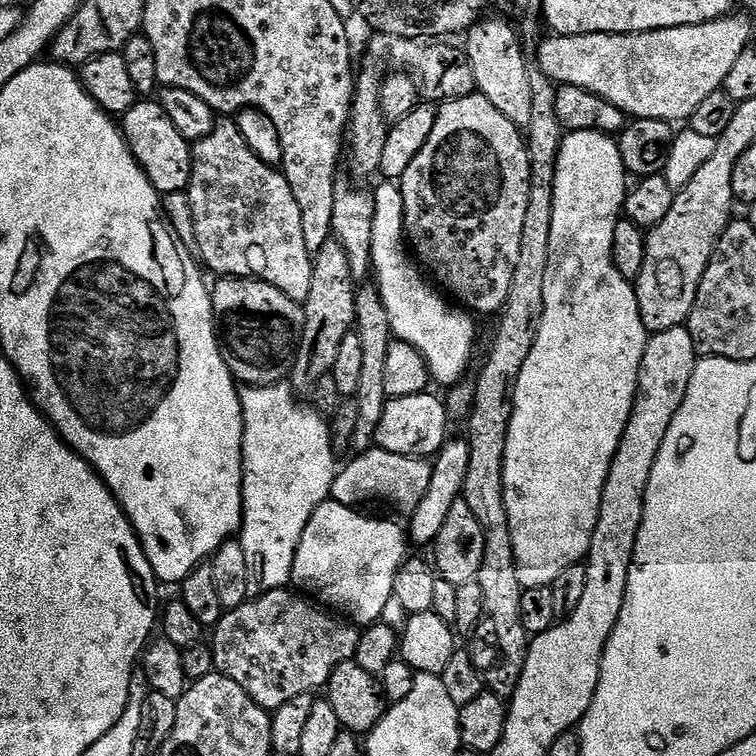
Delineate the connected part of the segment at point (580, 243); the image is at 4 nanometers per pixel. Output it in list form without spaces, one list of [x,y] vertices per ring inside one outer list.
[[[568,132],[564,141],[560,143],[558,164],[554,174],[554,219],[550,226],[550,262],[546,266],[542,322],[538,326],[538,338],[534,338],[534,350],[530,350],[530,358],[526,358],[522,366],[522,374],[518,374],[518,386],[512,403],[512,417],[508,427],[506,454],[504,455],[504,502],[514,546],[516,573],[520,579],[521,589],[550,586],[554,578],[558,578],[558,574],[566,570],[566,566],[579,564],[587,557],[594,538],[594,530],[598,526],[602,490],[606,486],[612,459],[616,456],[620,439],[626,430],[632,407],[636,401],[642,354],[646,350],[650,334],[644,329],[633,281],[622,278],[622,274],[618,274],[616,259],[612,256],[612,247],[616,241],[616,221],[621,219],[624,202],[629,193],[626,188],[625,173],[619,143],[607,132]]]

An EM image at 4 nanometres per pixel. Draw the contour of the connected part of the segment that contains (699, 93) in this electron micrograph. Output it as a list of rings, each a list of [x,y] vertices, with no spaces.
[[[736,15],[722,16],[705,24],[631,32],[625,36],[605,32],[581,36],[548,34],[535,45],[534,64],[553,84],[569,84],[598,94],[598,98],[614,102],[625,117],[687,121],[705,98],[723,89],[726,74],[734,70],[734,62],[738,62],[742,50],[754,38],[749,17]]]

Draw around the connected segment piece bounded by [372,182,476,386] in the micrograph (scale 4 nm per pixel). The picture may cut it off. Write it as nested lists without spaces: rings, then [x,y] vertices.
[[[392,182],[381,185],[374,192],[372,272],[376,276],[375,287],[386,306],[386,314],[390,314],[393,337],[420,351],[435,383],[436,380],[443,386],[461,383],[465,379],[464,371],[472,360],[472,347],[476,344],[473,313],[453,306],[426,279],[421,265],[410,255],[410,248],[406,243],[404,199],[399,187]]]

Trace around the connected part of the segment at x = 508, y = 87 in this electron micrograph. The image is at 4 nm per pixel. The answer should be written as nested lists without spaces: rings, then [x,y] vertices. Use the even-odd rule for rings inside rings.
[[[481,18],[477,20],[473,28],[466,33],[468,41],[462,44],[470,58],[470,66],[474,70],[474,82],[476,92],[486,98],[501,112],[514,122],[517,128],[527,129],[530,122],[531,91],[530,91],[530,60],[524,57],[525,45],[522,36],[516,32],[504,20],[492,20],[493,18]]]

